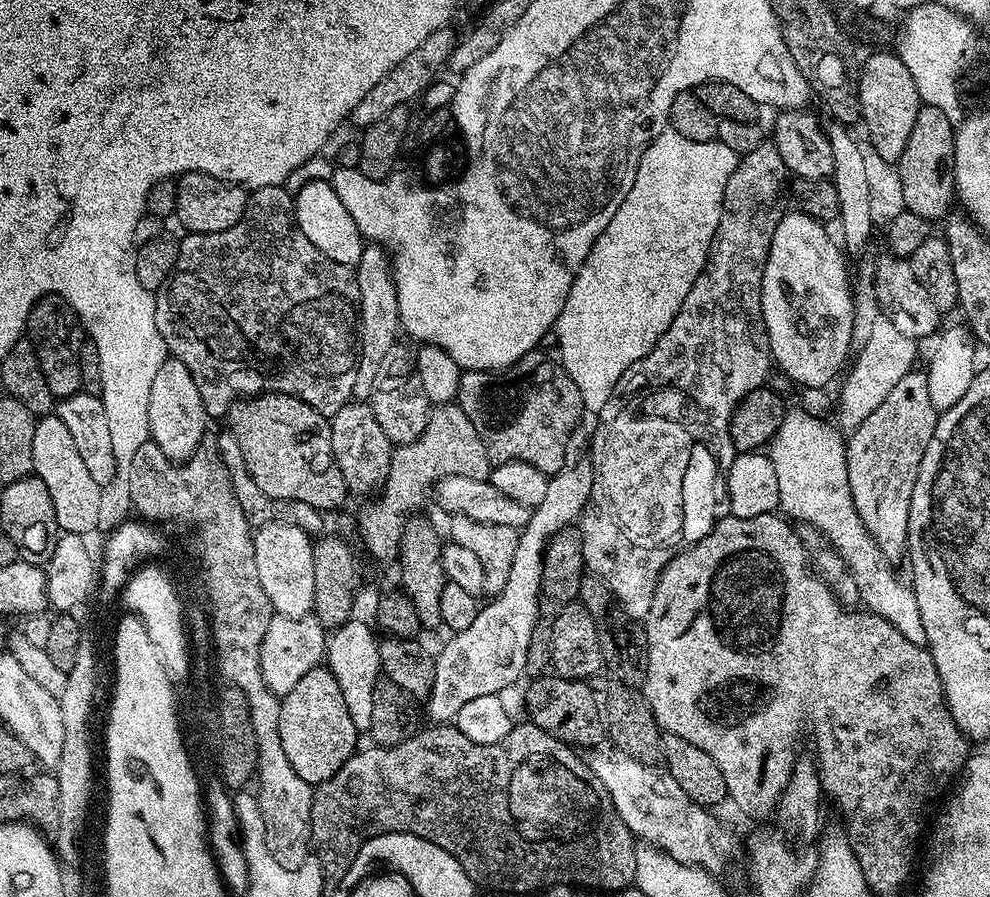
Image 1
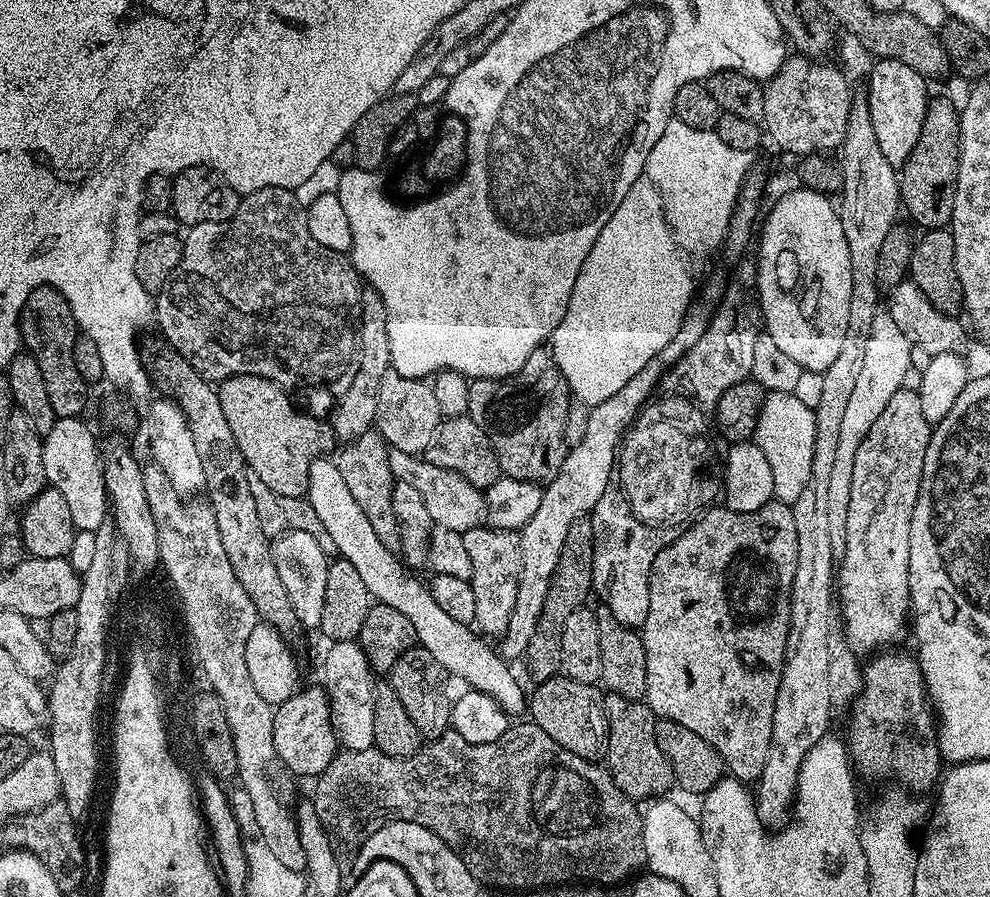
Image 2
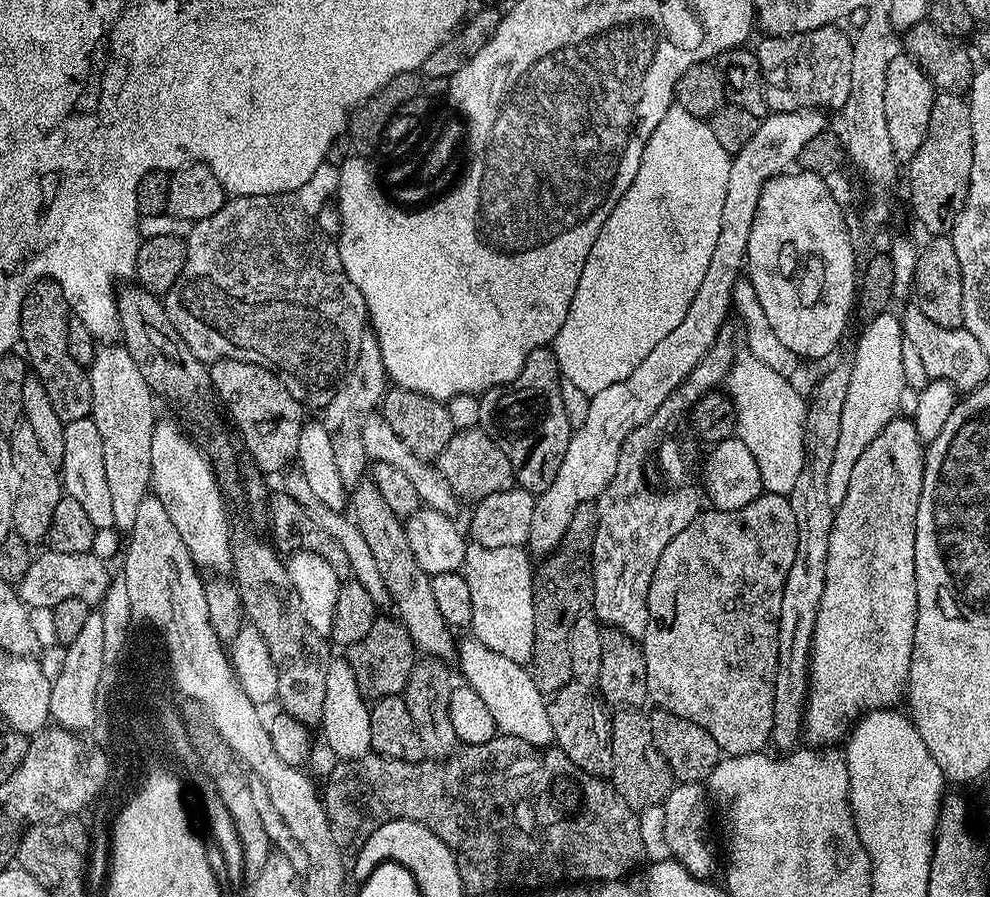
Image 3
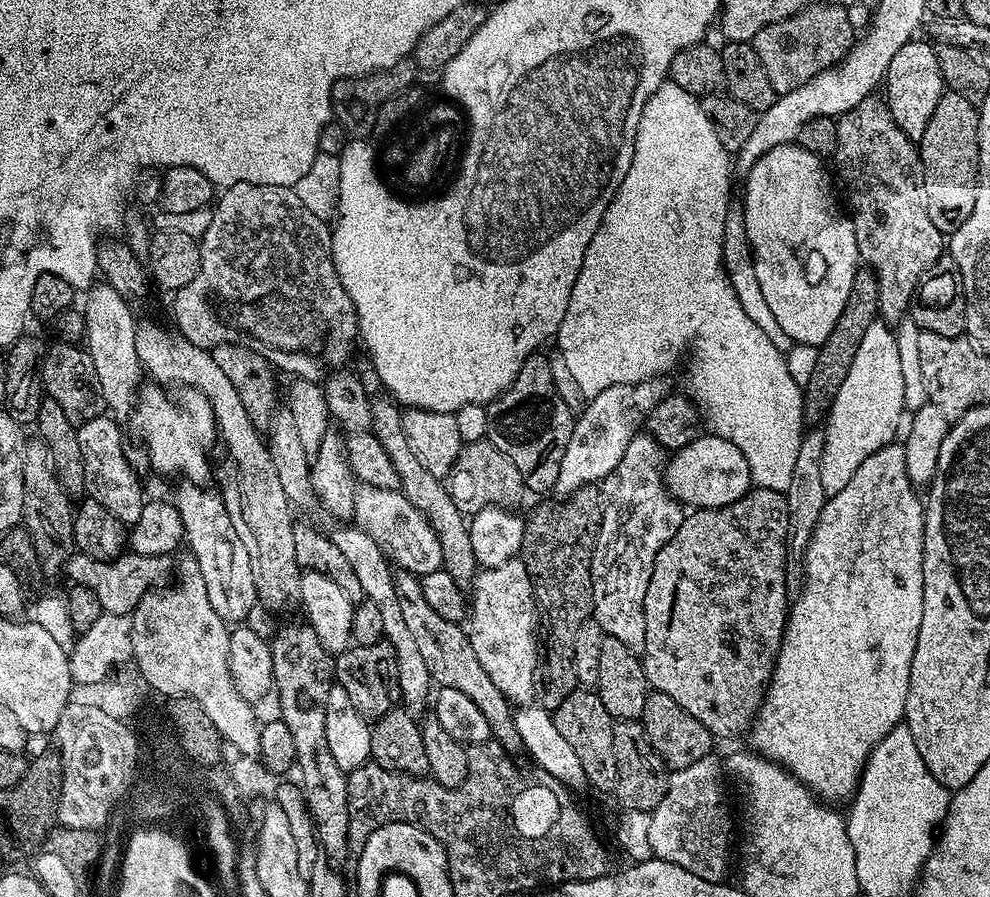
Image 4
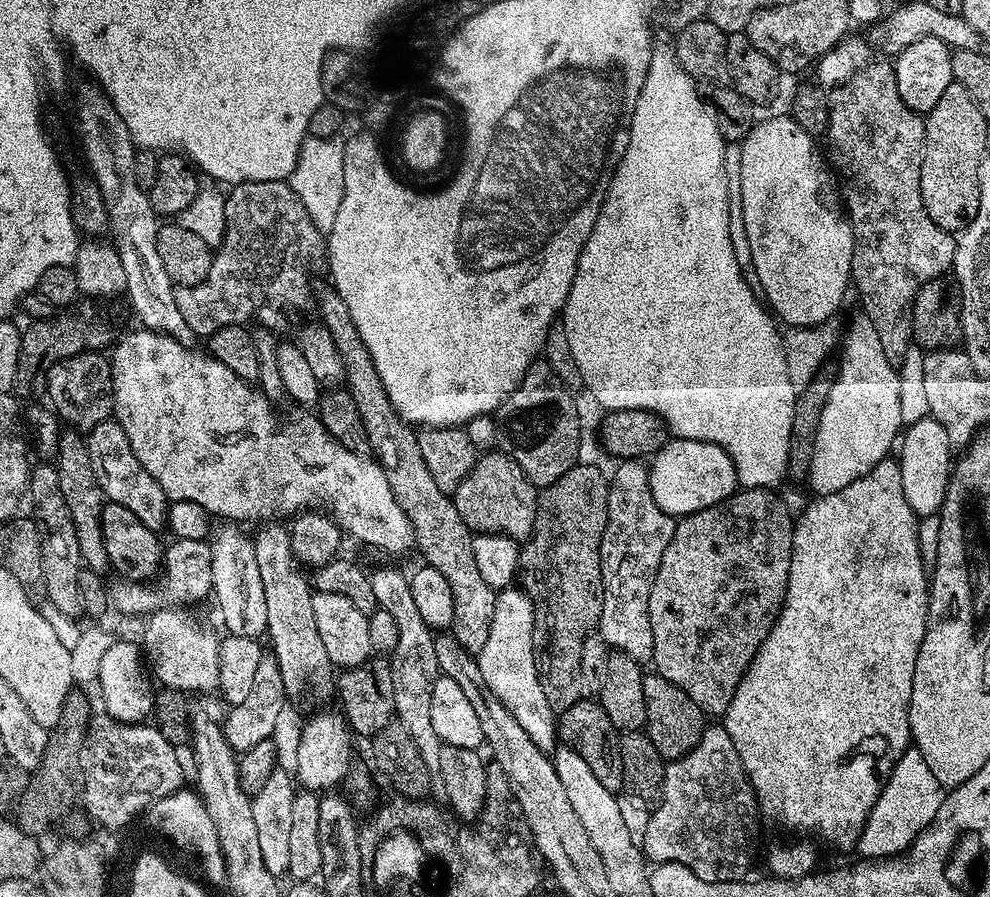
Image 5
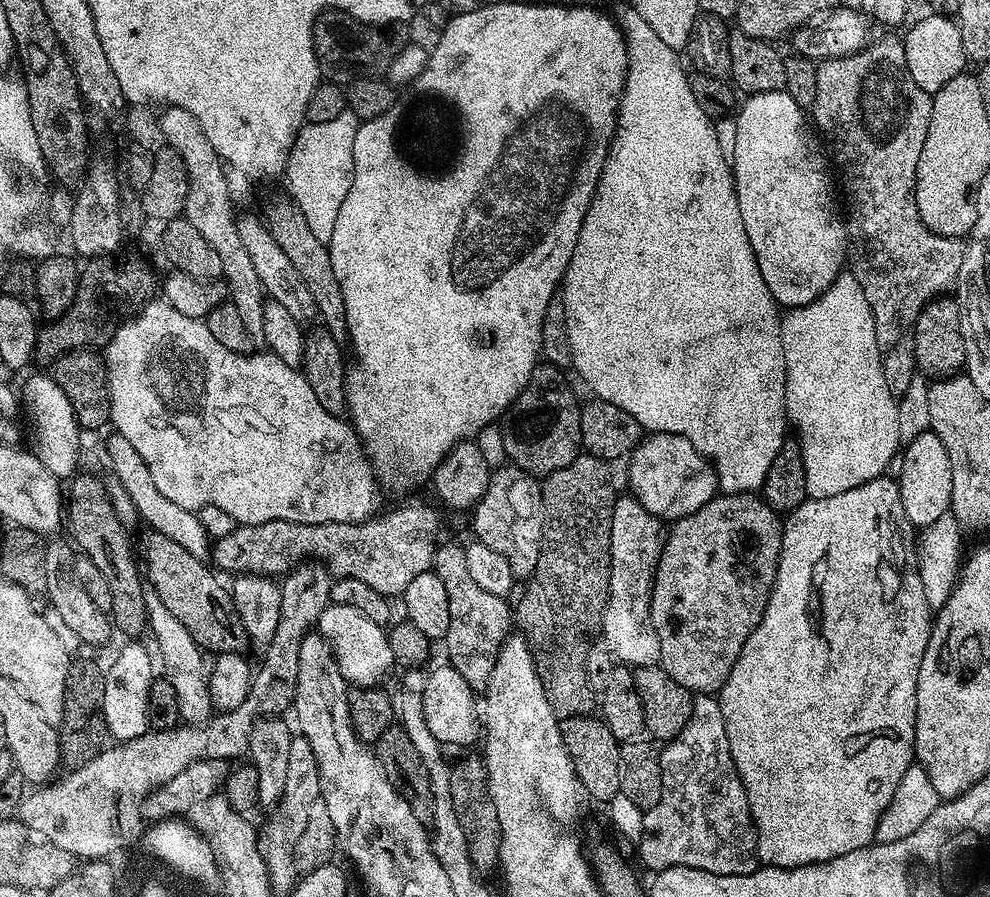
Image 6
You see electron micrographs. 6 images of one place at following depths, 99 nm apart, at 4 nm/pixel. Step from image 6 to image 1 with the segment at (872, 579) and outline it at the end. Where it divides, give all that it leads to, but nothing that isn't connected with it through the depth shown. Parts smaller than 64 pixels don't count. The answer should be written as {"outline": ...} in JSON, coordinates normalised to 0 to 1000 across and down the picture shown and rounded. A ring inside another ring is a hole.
{"outline":[[[922,412],[889,446],[887,457],[871,475],[860,478],[855,491],[857,536],[867,577],[871,577],[883,604],[892,610],[893,619],[901,627],[912,621],[917,610],[919,555],[923,555],[923,537],[927,537],[927,524],[935,497],[943,488],[946,467],[934,416]]]}

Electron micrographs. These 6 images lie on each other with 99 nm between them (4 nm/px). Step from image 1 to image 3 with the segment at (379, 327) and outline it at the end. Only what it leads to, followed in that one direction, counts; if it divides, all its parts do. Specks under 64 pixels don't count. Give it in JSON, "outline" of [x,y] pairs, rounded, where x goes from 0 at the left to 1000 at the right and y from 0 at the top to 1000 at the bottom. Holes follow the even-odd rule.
{"outline":[[[370,368],[366,372],[366,387],[362,390],[362,399],[358,399],[358,408],[339,429],[326,452],[328,455],[325,470],[329,475],[329,484],[333,484],[333,497],[337,502],[337,516],[341,520],[341,533],[345,533],[348,545],[359,544],[369,527],[373,525],[374,512],[366,495],[366,475],[373,460],[381,458],[382,452],[388,445],[392,427],[392,415],[388,411],[386,390],[382,386],[380,371]]]}

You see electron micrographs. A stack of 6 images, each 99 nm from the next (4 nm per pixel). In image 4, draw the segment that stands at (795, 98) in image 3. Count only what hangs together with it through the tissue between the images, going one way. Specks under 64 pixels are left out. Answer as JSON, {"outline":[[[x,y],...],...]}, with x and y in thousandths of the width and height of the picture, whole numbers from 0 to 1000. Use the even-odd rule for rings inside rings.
{"outline":[[[822,2],[806,16],[778,29],[770,29],[759,45],[760,55],[766,60],[774,82],[778,82],[778,96],[791,105],[818,91],[830,78],[839,76],[853,66],[866,43],[866,36],[859,29],[857,10],[848,4]]]}

